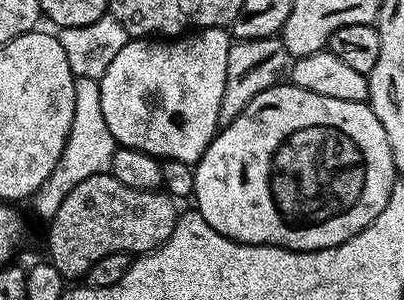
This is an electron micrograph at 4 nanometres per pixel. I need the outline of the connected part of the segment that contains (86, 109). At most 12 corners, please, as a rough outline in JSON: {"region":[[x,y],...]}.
{"region":[[76,77],[64,152],[31,198],[43,222],[76,185],[106,174],[116,142],[100,83]]}

